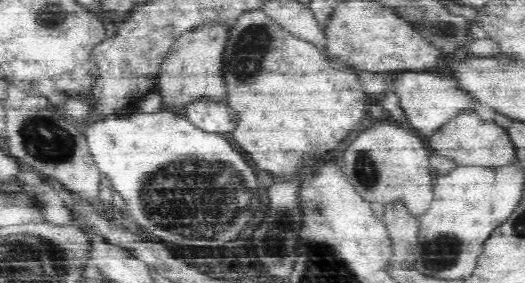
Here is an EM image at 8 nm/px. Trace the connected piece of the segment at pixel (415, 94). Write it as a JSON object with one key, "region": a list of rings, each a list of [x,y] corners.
{"region":[[[405,70],[397,72],[390,89],[399,97],[399,105],[407,117],[408,127],[420,136],[429,136],[440,129],[461,109],[473,109],[476,101],[463,91],[453,77],[444,77],[433,70]]]}

